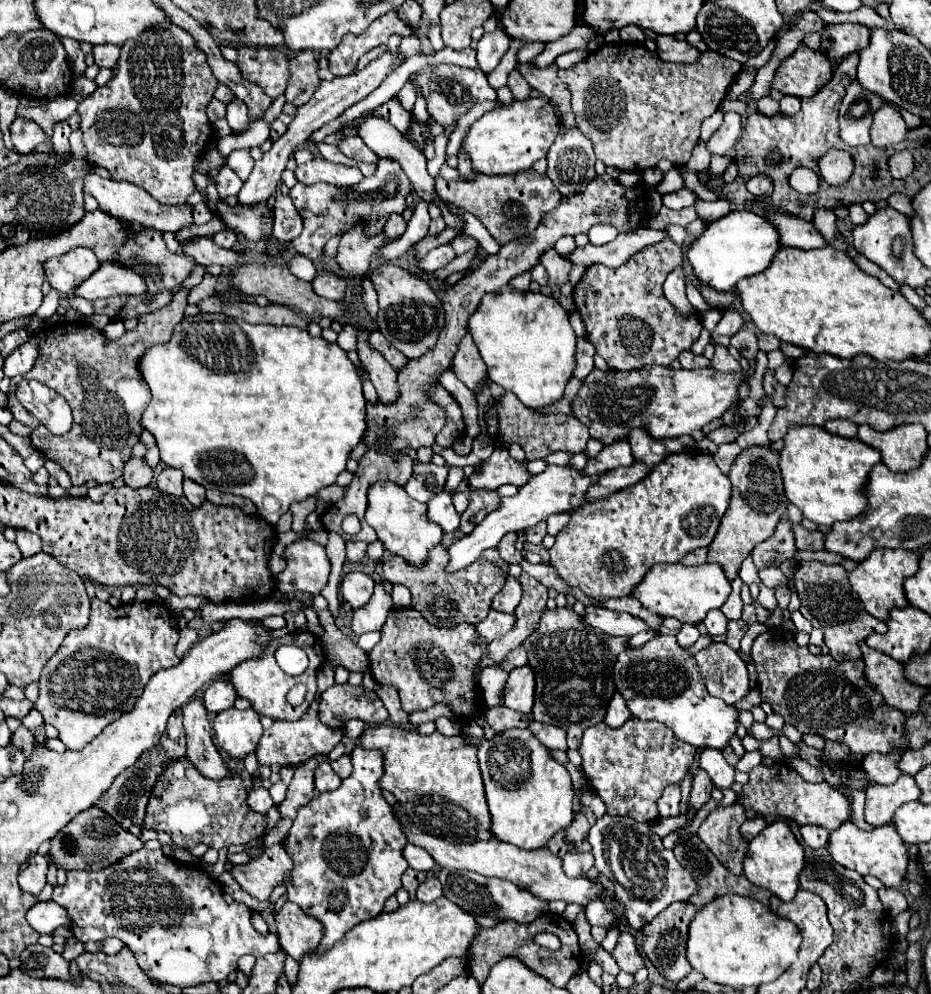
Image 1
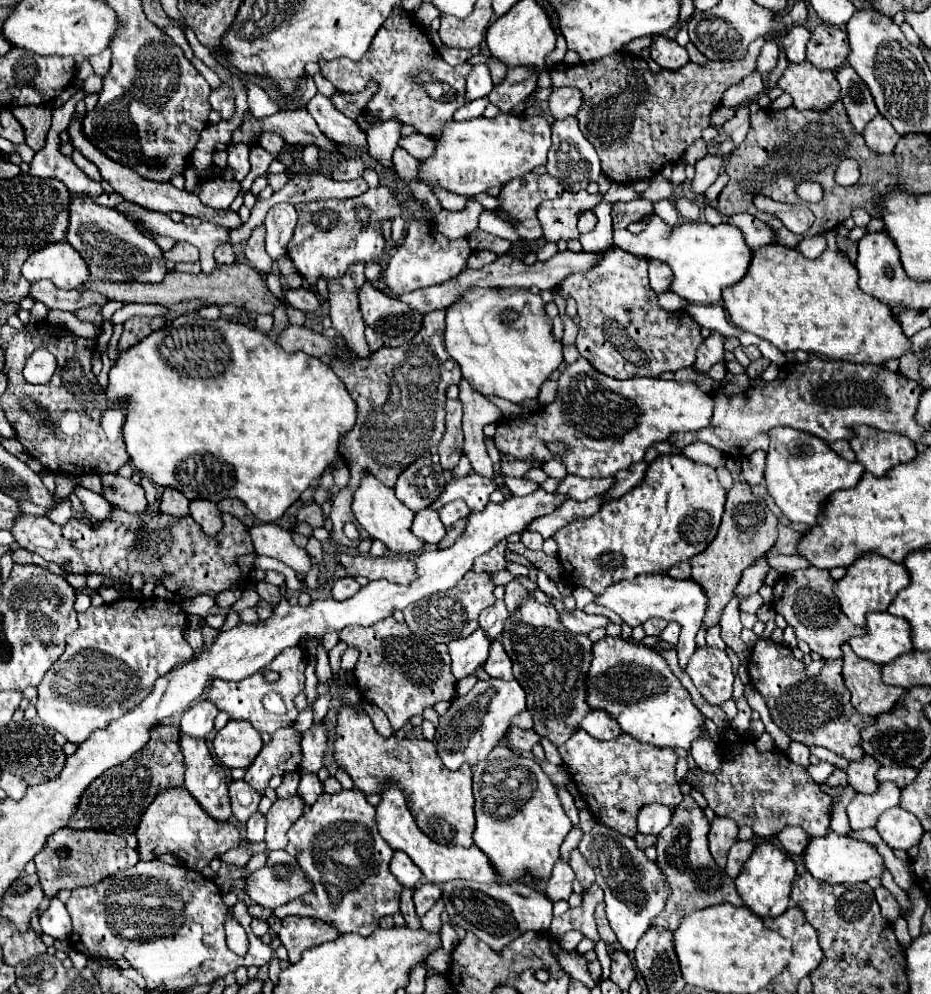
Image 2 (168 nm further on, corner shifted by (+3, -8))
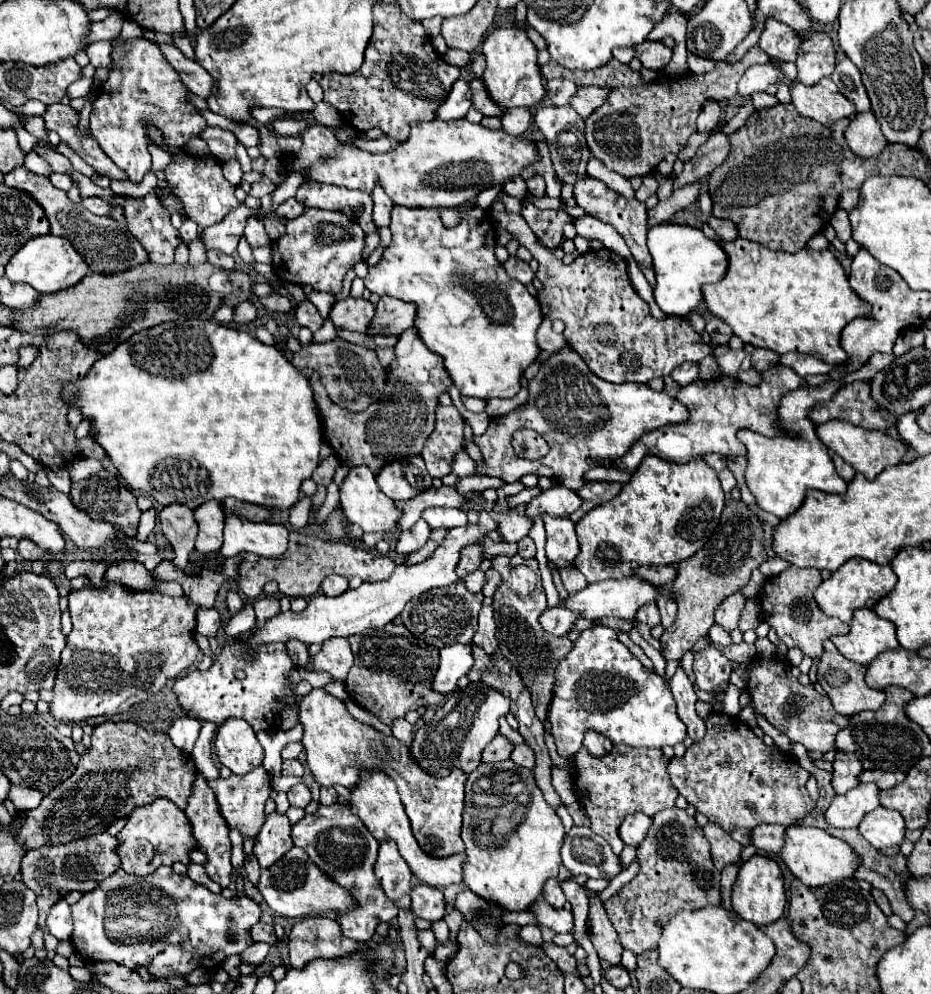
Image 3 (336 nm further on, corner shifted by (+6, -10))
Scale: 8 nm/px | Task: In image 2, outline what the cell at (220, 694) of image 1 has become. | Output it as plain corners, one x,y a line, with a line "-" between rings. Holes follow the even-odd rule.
206,700
194,704
190,710
186,710
182,714
180,720
180,732
186,736
196,736
196,738
206,738
212,728
214,728
214,718
216,718
218,710
212,708
212,704
208,704

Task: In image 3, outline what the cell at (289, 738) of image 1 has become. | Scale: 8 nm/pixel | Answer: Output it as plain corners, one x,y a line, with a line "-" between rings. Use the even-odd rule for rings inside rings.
257,766
257,770
251,770
245,776
231,776
227,780
219,778
219,780
209,780
209,786
215,790
217,794
217,802
219,802
219,810
225,818
225,822
229,824
229,828
237,828
241,830
243,836
257,836
259,828
265,822
265,800
269,798
271,792
271,776
265,770
265,766

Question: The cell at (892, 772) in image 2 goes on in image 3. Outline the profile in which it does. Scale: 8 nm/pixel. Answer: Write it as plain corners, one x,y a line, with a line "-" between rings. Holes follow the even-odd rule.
865,770
861,776
861,782
875,782
881,790
893,788
905,780
903,772
885,772
885,770

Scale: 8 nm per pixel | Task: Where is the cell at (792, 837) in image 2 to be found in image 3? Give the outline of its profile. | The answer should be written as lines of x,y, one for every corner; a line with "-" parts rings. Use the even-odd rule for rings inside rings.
763,824
753,830
753,846
767,854
779,854
785,838
785,828
777,824

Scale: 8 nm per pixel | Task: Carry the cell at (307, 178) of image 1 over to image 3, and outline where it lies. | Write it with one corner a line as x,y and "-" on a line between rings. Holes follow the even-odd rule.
305,182
299,186
295,200
301,202
303,206
313,206
323,210
341,210
349,218
359,222
367,234
379,230
377,226
373,226
373,200
369,192
327,186
319,182

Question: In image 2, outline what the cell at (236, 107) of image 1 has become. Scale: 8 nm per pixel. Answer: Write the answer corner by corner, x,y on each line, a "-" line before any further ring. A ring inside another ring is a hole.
220,84
218,88
212,88
210,92
210,106
222,114
224,120
232,118
234,114
234,90
228,84

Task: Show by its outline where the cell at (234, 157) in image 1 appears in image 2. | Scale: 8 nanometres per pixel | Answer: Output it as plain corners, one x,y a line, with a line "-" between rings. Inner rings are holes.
230,144
228,146
228,168
234,172
234,178
242,182
246,174
250,172
250,160
248,160
250,146
248,144

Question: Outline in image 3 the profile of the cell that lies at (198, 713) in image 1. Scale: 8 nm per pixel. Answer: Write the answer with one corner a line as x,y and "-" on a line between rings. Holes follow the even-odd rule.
199,772
195,782
193,782
193,794
189,796
185,814
193,826
193,834
197,838
197,846
201,852
207,854
207,864
205,870
209,874
211,880
215,880
217,884
221,884
223,888
227,888
231,884
231,874
233,874
233,866
231,866
231,840
229,840
229,826
225,822
225,818
221,818
221,812
217,812
217,798
213,794
213,790
207,784
207,778

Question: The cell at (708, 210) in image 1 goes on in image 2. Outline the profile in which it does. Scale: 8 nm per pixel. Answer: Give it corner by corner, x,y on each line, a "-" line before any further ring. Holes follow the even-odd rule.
674,198
672,202
674,202
674,206
676,206
678,214
680,214
684,220
692,220
692,222
696,222
696,220
698,220
700,208
698,208
694,202
690,202
688,198

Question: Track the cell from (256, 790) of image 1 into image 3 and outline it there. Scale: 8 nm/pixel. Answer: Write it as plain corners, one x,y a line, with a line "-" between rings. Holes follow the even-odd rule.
247,854
245,856
245,874
247,874
247,880
257,886
257,880
259,880
259,862
257,862
257,856
255,854

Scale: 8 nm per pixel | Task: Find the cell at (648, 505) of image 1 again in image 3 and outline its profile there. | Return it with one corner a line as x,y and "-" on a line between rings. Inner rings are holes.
645,456
617,498
593,508
575,524
581,552
573,566
587,582
599,582
631,576
645,564
679,564
707,544
723,506
725,492
717,472
703,458
671,464
659,456

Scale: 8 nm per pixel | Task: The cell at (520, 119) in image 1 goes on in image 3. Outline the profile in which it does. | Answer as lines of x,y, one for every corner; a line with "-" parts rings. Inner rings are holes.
465,118
455,122
417,122
411,126
409,140
387,154
341,146
333,130
319,124
307,128
301,140
303,146
295,156
295,170
307,170
307,180
365,192
371,192
375,182
381,182
387,196
407,208
459,208
471,202
481,190
521,176
525,166
537,162
535,140
511,136
505,130
489,130

